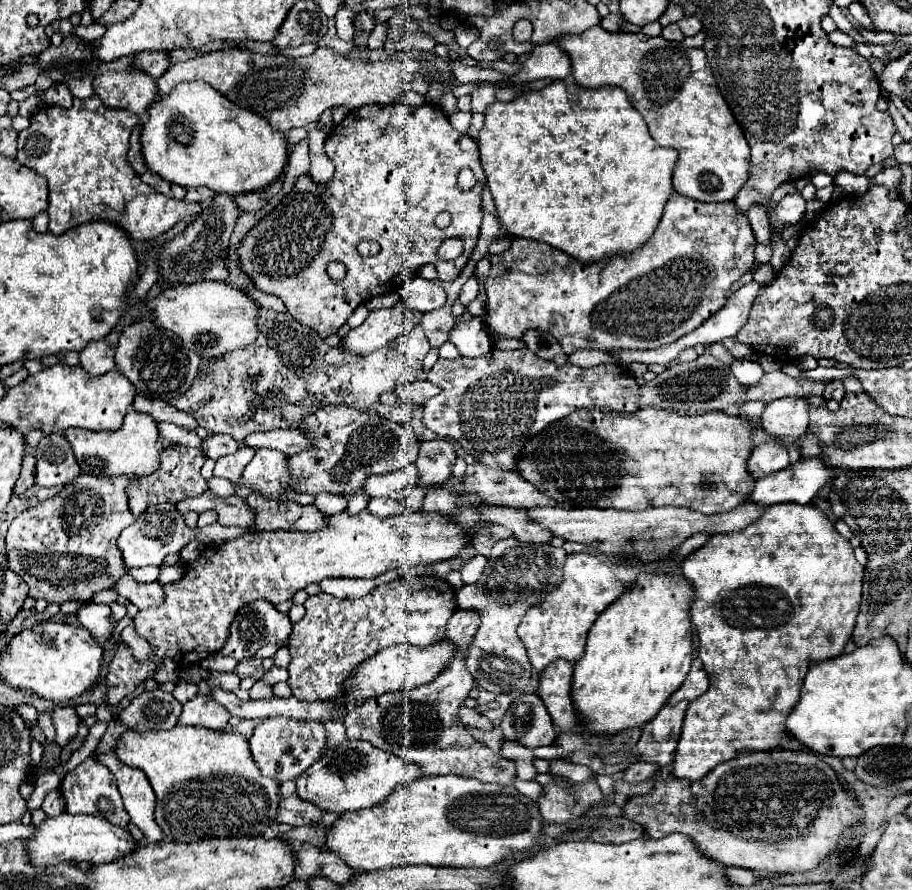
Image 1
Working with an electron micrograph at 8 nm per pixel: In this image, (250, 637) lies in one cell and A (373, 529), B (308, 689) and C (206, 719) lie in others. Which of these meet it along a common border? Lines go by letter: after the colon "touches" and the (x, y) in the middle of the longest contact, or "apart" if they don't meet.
A: touches (235, 615)
B: touches (289, 634)
C: apart

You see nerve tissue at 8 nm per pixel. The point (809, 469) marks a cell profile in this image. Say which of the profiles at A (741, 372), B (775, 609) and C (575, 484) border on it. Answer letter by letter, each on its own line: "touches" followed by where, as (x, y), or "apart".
A: apart
B: touches (789, 501)
C: touches (753, 490)

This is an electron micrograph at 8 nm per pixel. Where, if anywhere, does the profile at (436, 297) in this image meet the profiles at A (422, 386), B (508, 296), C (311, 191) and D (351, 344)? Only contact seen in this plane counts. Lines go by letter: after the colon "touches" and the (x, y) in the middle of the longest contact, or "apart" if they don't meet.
A: apart
B: apart
C: touches (405, 282)
D: touches (404, 303)

